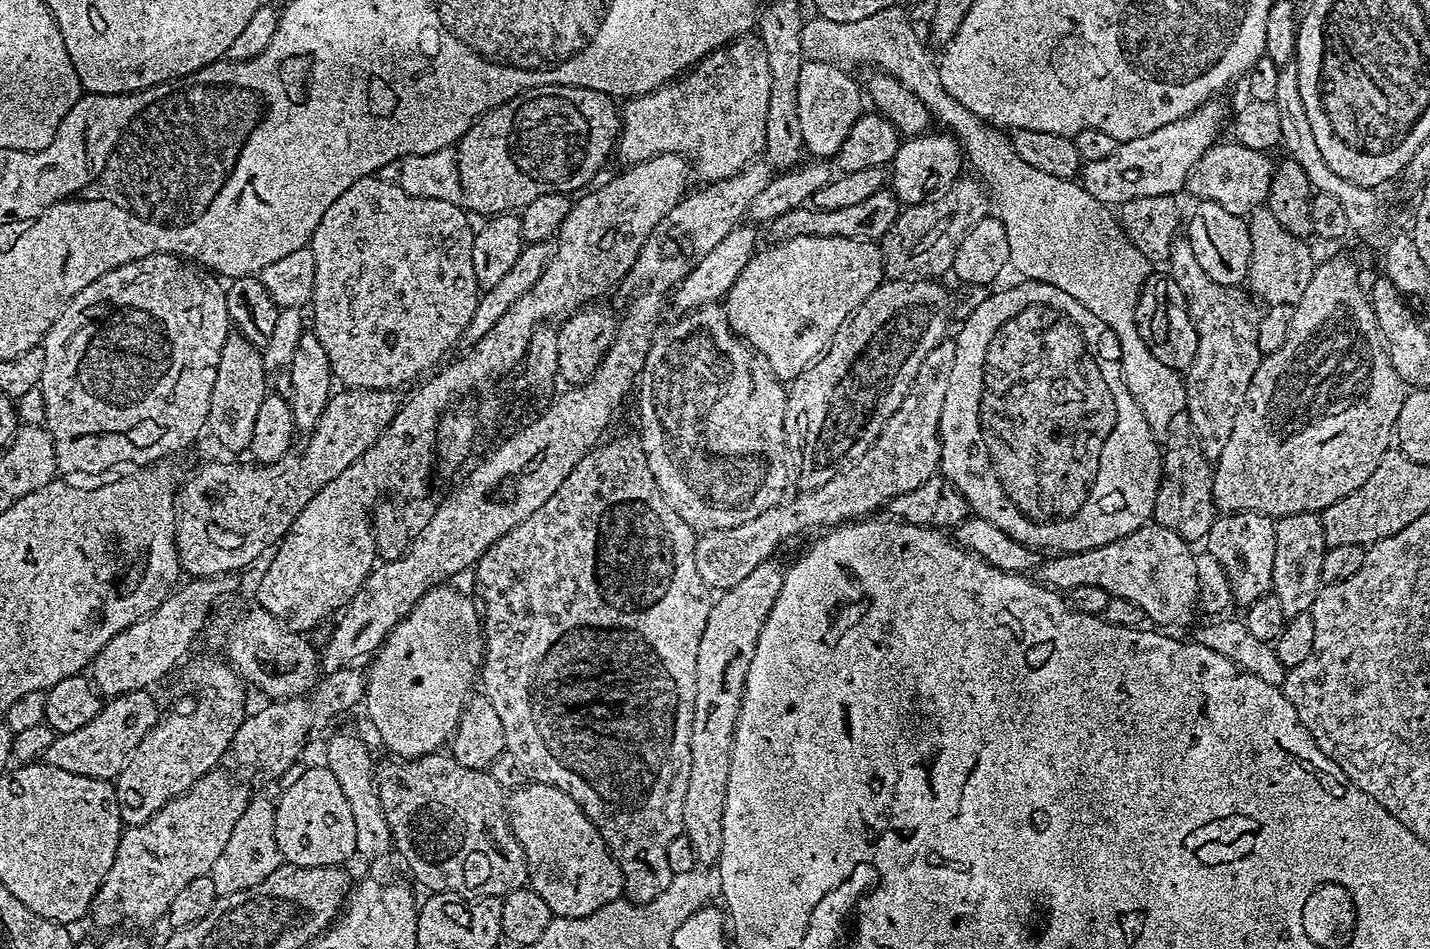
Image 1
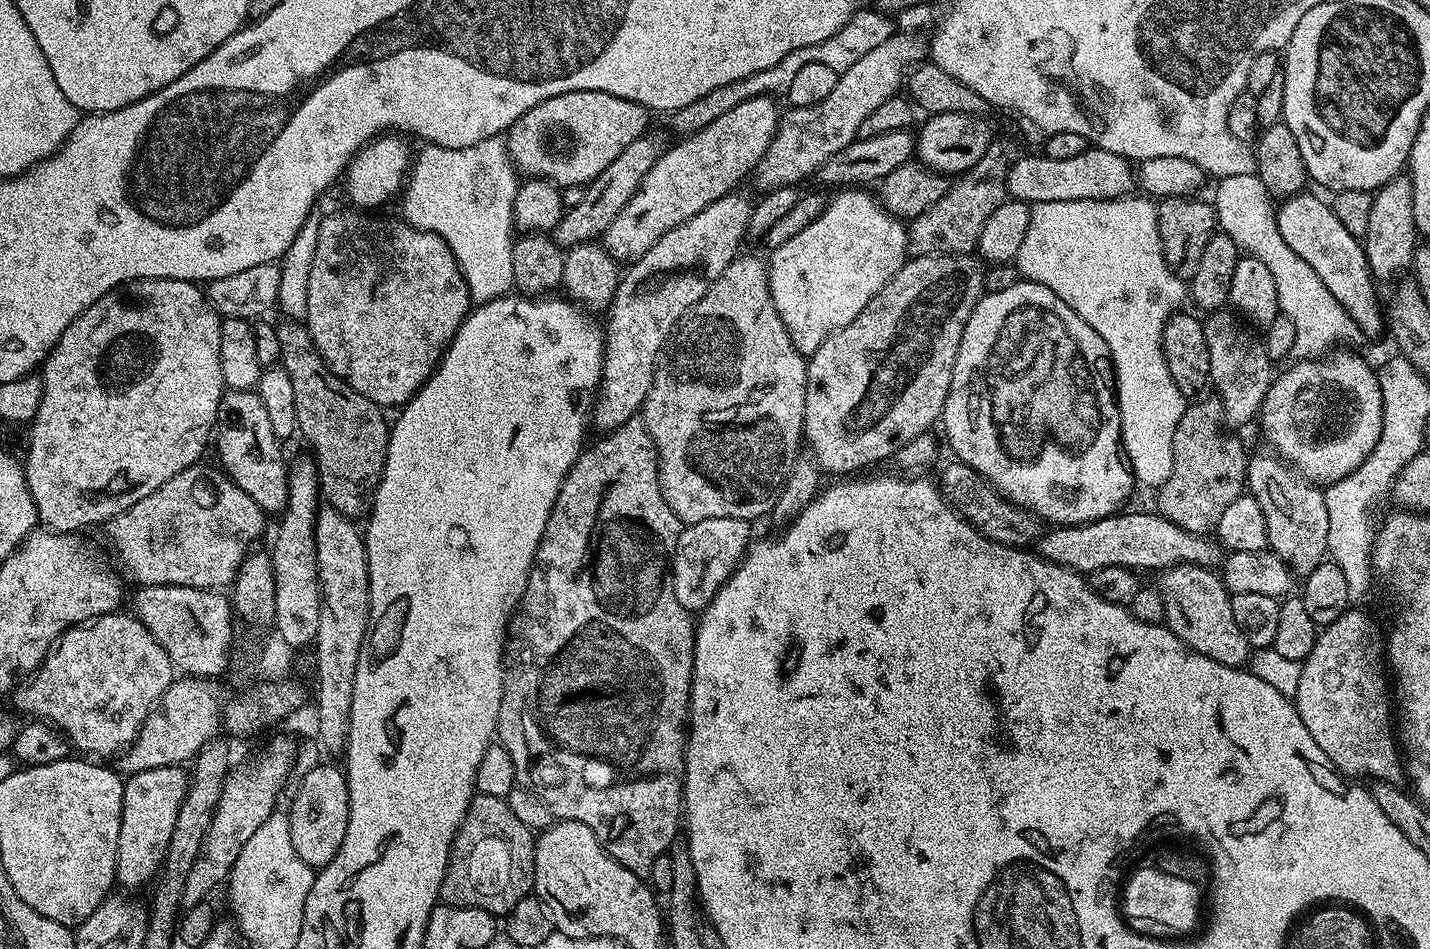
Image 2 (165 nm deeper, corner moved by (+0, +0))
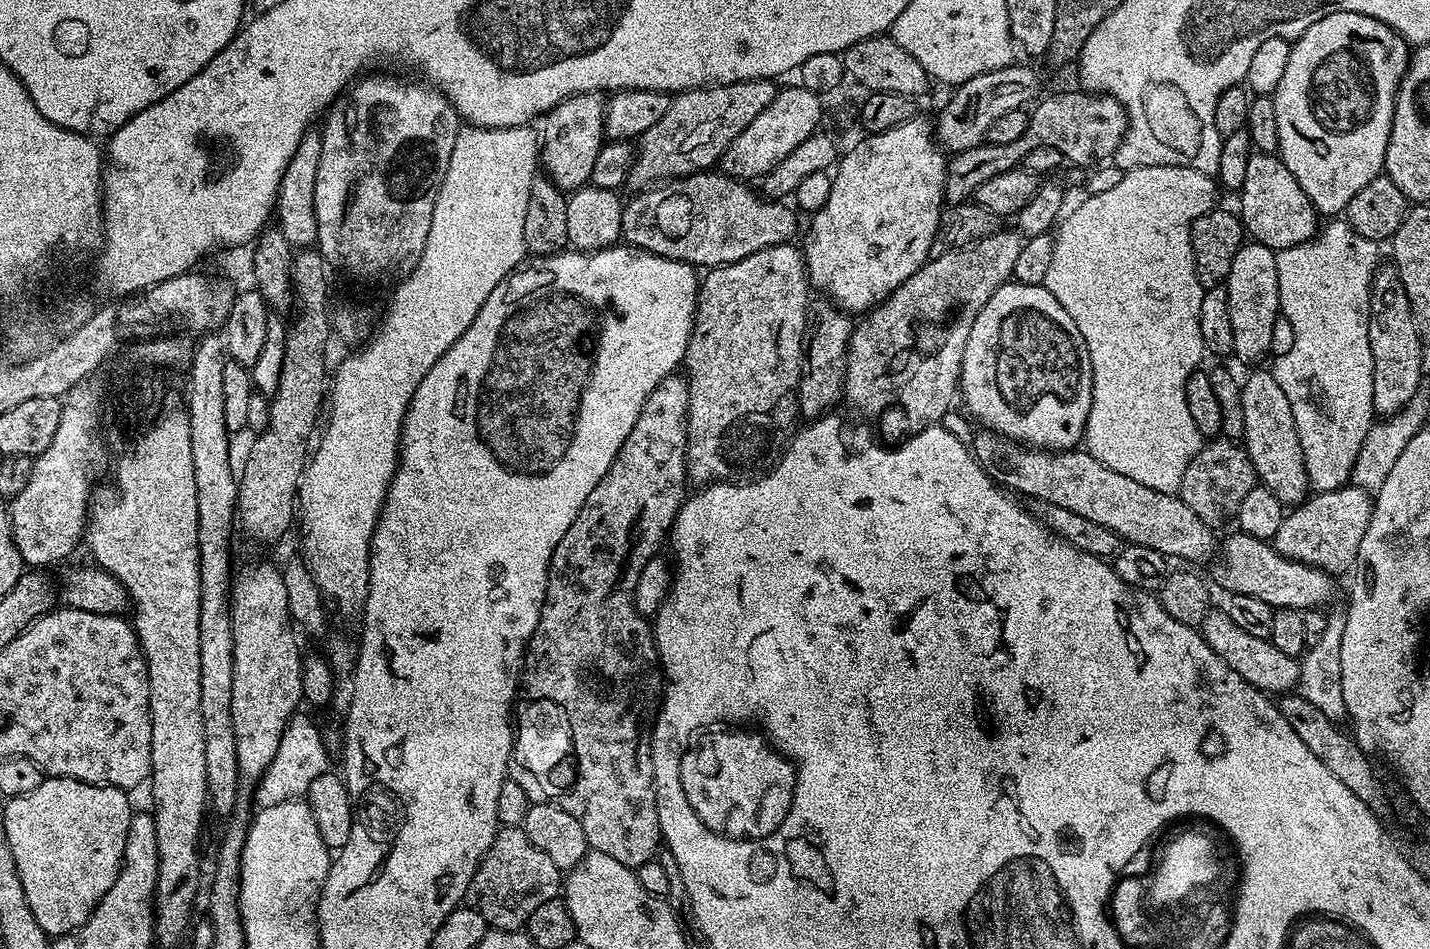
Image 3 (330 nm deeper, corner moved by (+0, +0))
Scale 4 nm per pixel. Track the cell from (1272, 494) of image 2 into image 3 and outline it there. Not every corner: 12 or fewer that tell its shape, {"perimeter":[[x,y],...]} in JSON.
{"perimeter":[[1267,367],[1240,385],[1242,447],[1285,506],[1309,495],[1290,398]]}

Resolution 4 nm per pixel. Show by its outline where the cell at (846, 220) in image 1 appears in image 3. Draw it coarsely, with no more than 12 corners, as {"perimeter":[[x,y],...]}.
{"perimeter":[[1045,95],[1022,138],[946,164],[945,201],[1054,146],[1069,165],[1111,161],[1128,129],[1112,96]]}

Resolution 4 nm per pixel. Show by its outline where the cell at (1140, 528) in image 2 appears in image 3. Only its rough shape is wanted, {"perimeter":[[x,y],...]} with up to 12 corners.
{"perimeter":[[1239,530],[1211,579],[1228,594],[1316,610],[1333,577]]}

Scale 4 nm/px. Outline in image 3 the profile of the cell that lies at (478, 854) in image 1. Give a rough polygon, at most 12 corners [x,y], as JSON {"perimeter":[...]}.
{"perimeter":[[520,826],[499,829],[468,887],[489,929],[515,932],[562,892]]}

